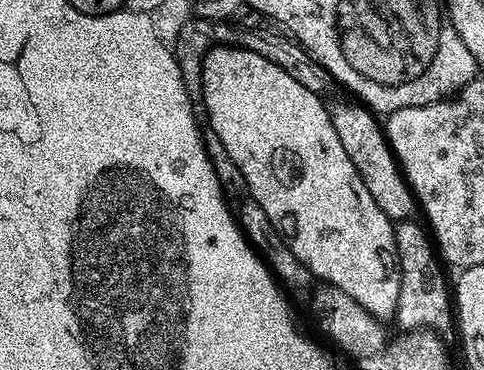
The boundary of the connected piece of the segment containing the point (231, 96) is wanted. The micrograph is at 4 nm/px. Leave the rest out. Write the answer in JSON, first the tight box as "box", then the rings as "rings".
{"box":[200,46,400,318],"rings":[[[214,46],[209,52],[203,53],[200,77],[204,83],[202,108],[208,111],[208,124],[212,127],[213,134],[220,139],[225,154],[232,159],[233,166],[240,171],[240,176],[244,179],[245,186],[248,187],[247,195],[258,206],[262,206],[262,210],[266,210],[266,218],[270,218],[274,230],[280,232],[290,246],[290,250],[294,250],[294,254],[308,268],[313,277],[317,276],[320,282],[327,282],[339,292],[350,294],[350,298],[354,298],[354,302],[358,302],[358,306],[365,308],[372,316],[377,318],[395,317],[398,306],[400,266],[395,250],[394,224],[386,214],[382,214],[382,210],[378,210],[374,198],[370,198],[370,190],[366,190],[358,170],[354,170],[354,162],[350,162],[350,157],[346,154],[346,149],[342,146],[342,141],[334,130],[329,105],[327,103],[324,105],[320,101],[323,99],[317,93],[306,90],[306,86],[301,86],[299,82],[294,82],[294,78],[290,78],[290,74],[286,74],[286,70],[282,70],[282,66],[274,66],[274,62],[262,58],[262,54],[254,54],[245,48]]]}

